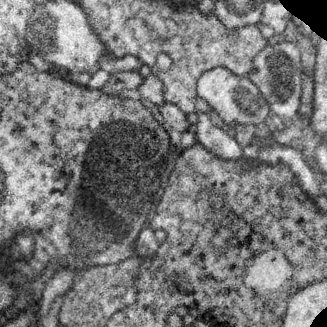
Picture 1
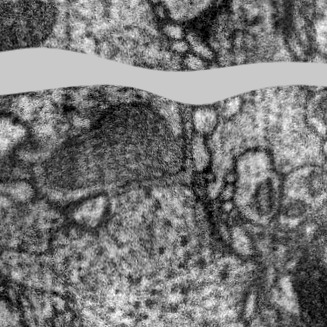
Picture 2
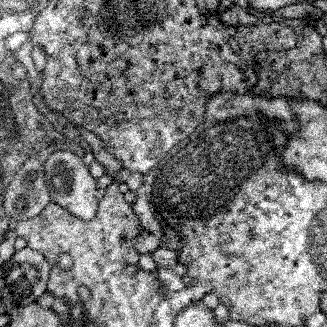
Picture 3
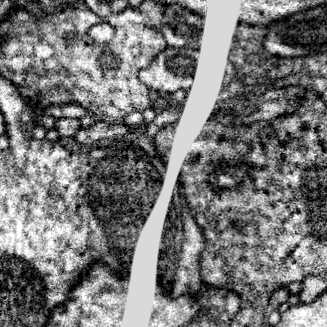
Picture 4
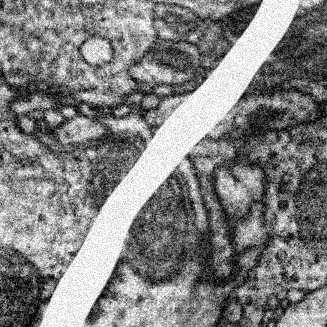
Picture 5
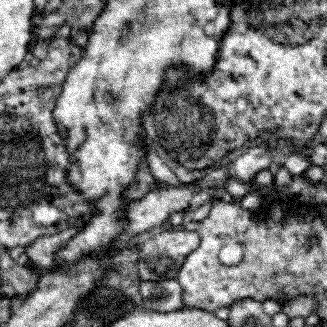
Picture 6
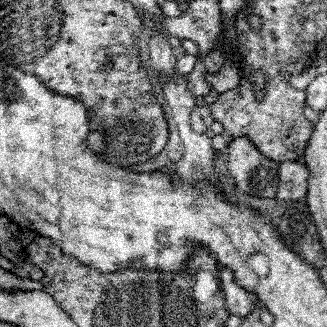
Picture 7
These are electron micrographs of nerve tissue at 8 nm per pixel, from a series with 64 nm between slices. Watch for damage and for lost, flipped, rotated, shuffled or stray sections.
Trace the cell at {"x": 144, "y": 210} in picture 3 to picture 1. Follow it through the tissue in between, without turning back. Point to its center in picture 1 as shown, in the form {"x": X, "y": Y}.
{"x": 174, "y": 117}

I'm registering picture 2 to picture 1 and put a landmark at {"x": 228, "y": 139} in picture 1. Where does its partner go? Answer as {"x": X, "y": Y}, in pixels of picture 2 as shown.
{"x": 224, "y": 216}

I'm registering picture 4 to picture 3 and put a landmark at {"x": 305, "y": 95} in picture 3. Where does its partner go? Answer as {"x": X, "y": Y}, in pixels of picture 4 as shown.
{"x": 180, "y": 323}

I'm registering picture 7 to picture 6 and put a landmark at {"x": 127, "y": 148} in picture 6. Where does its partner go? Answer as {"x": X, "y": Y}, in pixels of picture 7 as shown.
{"x": 145, "y": 198}

